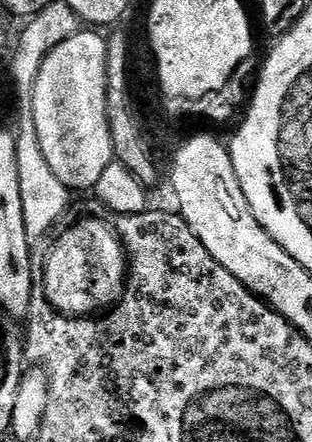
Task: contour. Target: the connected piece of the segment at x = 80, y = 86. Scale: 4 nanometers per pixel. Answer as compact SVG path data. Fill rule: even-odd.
M78 31L71 39L59 43L59 47L52 49L39 71L39 79L33 88L33 118L39 143L43 147L43 155L47 155L47 163L51 163L51 171L59 175L59 179L70 191L92 190L99 183L103 171L107 171L109 164L115 160L107 107L109 47L106 38L104 36L101 38L97 33L100 32Z

